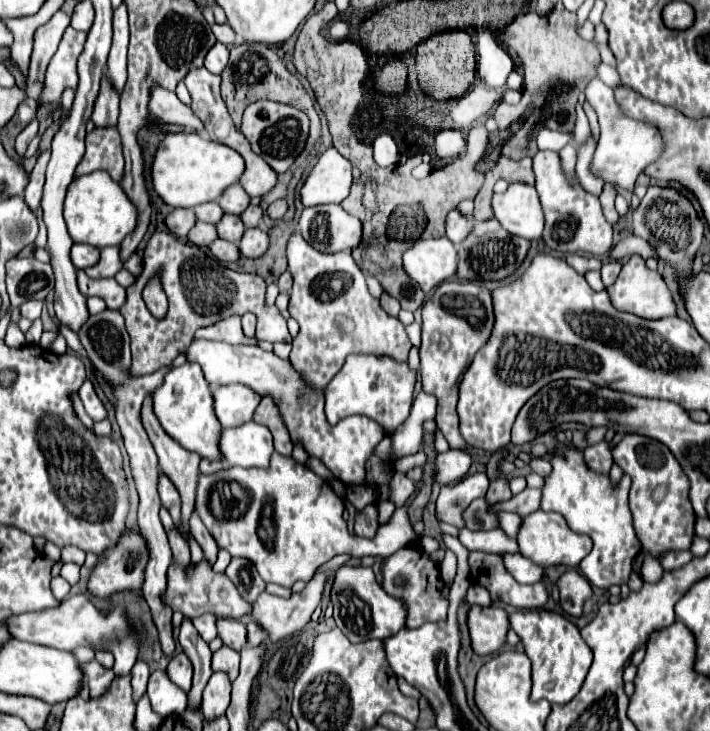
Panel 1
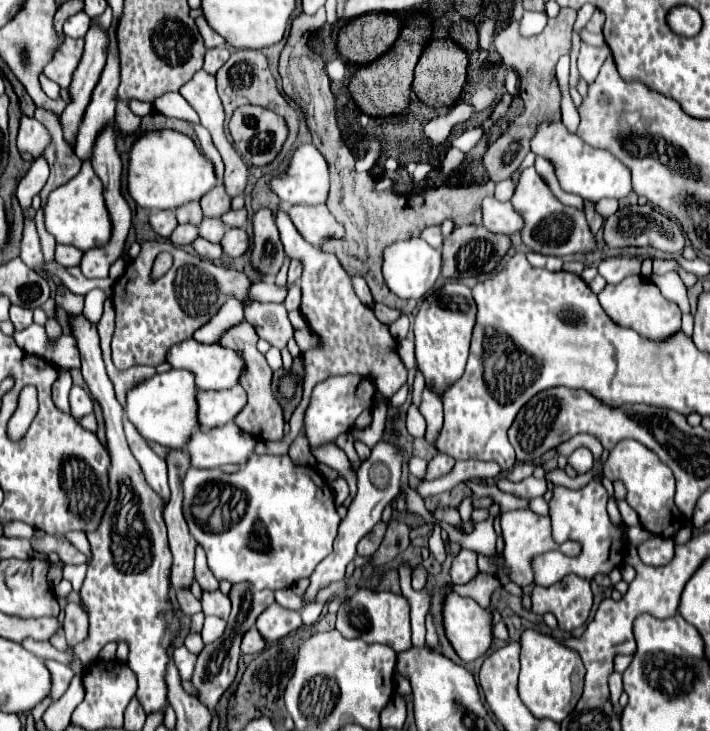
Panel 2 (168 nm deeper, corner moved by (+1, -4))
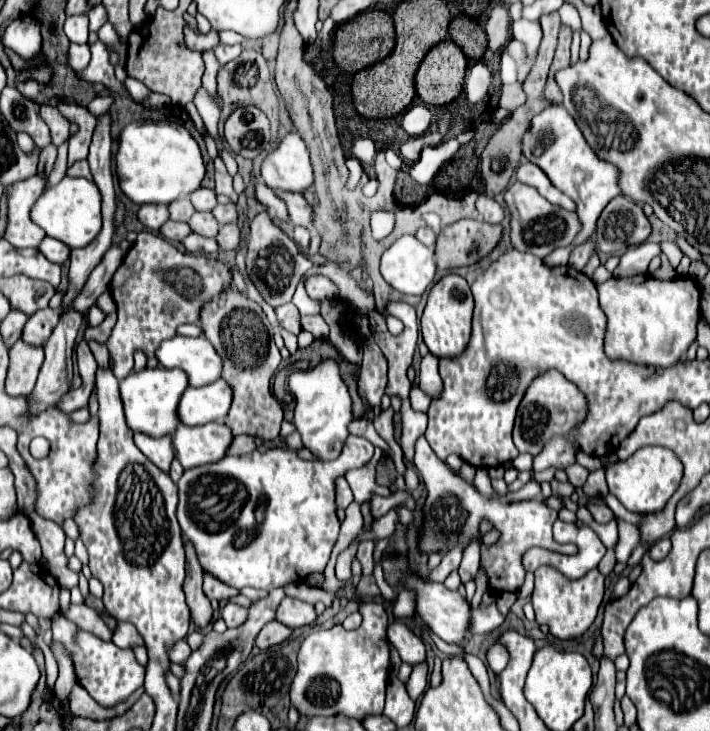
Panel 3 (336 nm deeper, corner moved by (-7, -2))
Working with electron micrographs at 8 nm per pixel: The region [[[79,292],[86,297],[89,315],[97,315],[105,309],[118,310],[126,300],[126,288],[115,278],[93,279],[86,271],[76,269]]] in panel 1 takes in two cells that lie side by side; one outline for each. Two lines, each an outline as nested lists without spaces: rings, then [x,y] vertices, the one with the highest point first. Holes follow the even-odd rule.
[[[76,269],[79,292],[85,297],[98,296],[107,304],[107,309],[118,310],[126,300],[126,288],[119,285],[115,278],[93,279],[86,271]]]
[[[98,296],[86,297],[86,306],[89,315],[97,315],[107,309],[106,302],[102,298],[98,298]]]

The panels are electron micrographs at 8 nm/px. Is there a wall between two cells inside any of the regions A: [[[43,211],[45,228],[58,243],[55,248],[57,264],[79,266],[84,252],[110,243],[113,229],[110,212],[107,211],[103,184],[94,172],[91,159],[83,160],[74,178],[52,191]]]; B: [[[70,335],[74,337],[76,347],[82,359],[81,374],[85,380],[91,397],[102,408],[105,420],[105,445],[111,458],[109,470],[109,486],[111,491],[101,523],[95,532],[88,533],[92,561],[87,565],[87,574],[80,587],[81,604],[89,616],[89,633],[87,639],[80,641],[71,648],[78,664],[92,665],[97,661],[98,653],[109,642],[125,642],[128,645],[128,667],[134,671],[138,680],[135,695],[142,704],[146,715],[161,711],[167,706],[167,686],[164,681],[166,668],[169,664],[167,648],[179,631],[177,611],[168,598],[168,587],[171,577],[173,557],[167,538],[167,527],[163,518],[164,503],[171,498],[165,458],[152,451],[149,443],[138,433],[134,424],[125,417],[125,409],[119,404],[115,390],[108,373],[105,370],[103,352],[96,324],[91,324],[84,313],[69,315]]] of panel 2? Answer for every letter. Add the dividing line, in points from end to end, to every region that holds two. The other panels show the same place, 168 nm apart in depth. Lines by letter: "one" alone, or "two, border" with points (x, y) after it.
A: two, border (58, 244), (70, 244), (84, 251)
B: two, border (124, 416), (122, 418), (122, 429), (127, 446), (137, 461), (145, 481), (164, 502)

